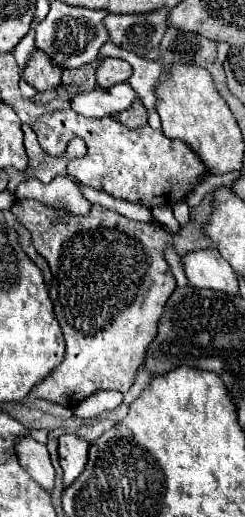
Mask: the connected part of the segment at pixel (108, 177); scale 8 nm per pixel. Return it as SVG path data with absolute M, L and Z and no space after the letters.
M57 110L37 120L33 130L41 148L53 158L65 154L71 138L83 138L87 144L87 156L67 164L69 176L77 178L85 186L103 190L115 198L145 204L149 208L181 202L185 194L205 176L205 166L187 144L181 140L169 140L161 130L151 130L149 126L129 130L111 116L95 120L79 116L73 110Z

